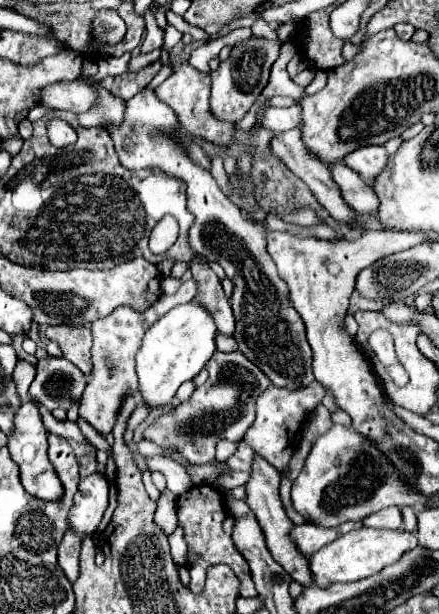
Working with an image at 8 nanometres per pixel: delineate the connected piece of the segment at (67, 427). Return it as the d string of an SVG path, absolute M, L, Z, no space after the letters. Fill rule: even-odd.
M39 406L41 408L41 414L43 414L43 424L45 424L45 428L49 430L49 432L53 432L53 434L57 434L57 436L63 436L63 438L73 438L75 442L81 442L81 444L87 444L89 446L89 440L81 434L81 430L79 430L79 426L77 424L73 424L73 422L69 422L69 420L65 420L65 422L59 422L59 420L55 420L53 418L53 414L49 412L49 410L45 410L43 406Z

